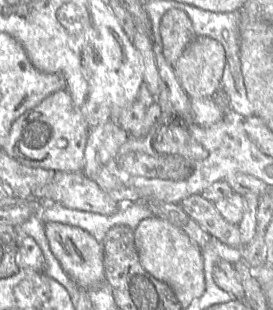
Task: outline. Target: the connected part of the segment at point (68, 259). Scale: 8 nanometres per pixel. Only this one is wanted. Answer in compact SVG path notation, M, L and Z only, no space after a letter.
M59 222L45 223L45 231L50 249L60 263L65 273L71 277L82 289L91 290L105 282L105 264L103 243L98 242L92 234L75 226Z

